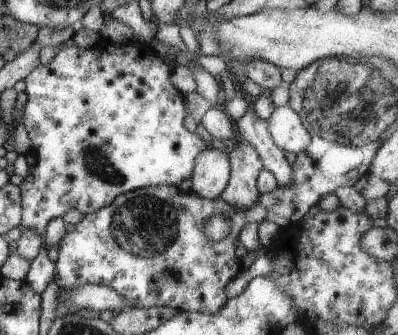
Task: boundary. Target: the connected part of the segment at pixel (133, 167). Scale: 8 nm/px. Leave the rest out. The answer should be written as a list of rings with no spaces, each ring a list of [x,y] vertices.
[[[101,38],[95,45],[85,49],[79,48],[72,43],[67,43],[60,47],[54,59],[47,66],[38,65],[24,79],[26,83],[27,102],[24,105],[24,123],[28,133],[29,141],[31,141],[30,151],[35,153],[37,157],[37,165],[34,169],[30,169],[29,175],[23,179],[20,185],[21,190],[21,207],[22,220],[21,227],[36,229],[42,235],[42,246],[39,255],[33,259],[30,270],[26,275],[25,281],[37,293],[43,293],[50,281],[55,279],[56,265],[47,256],[45,250],[45,227],[51,219],[65,215],[70,209],[77,209],[81,213],[90,214],[97,210],[103,209],[105,206],[111,205],[113,200],[122,193],[137,191],[149,186],[158,186],[161,184],[179,186],[183,179],[187,179],[193,173],[196,157],[209,144],[203,142],[196,132],[191,133],[183,126],[183,119],[187,114],[184,104],[184,96],[176,88],[173,87],[171,77],[171,69],[165,65],[158,57],[147,42],[139,42],[125,44],[124,46],[116,46],[108,43]]]

